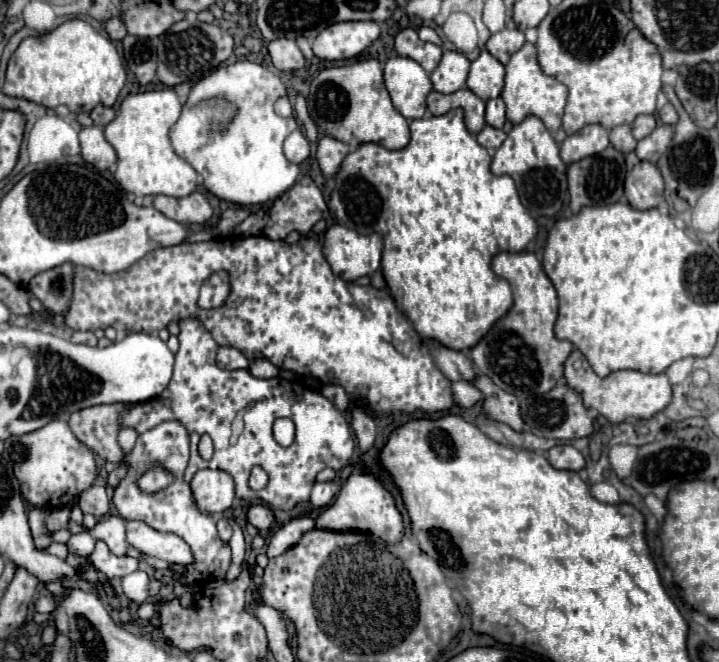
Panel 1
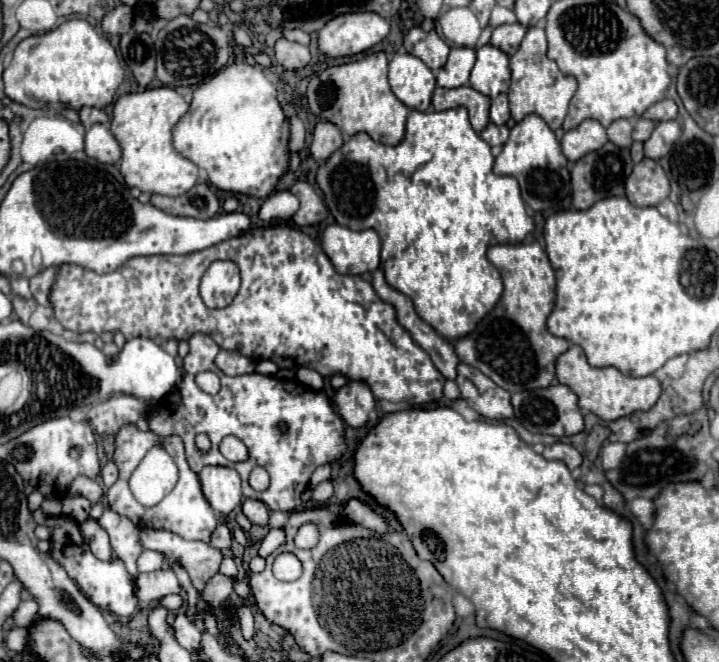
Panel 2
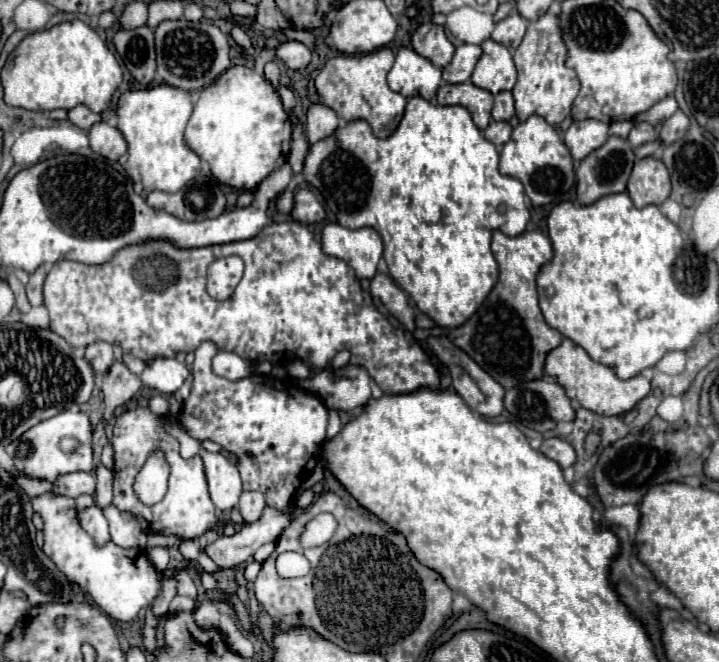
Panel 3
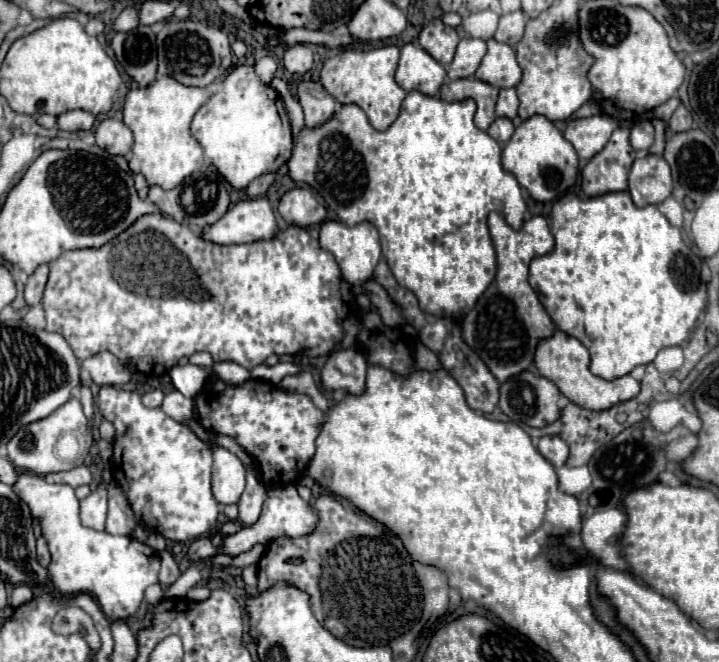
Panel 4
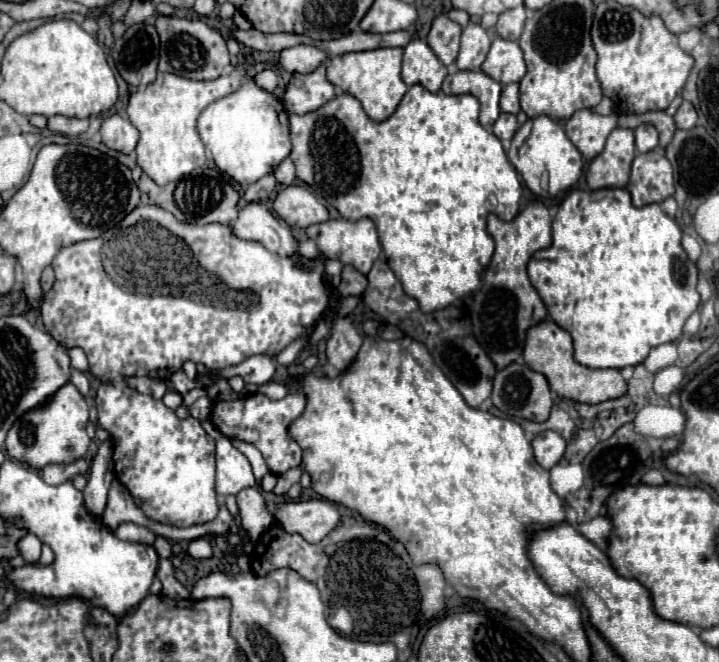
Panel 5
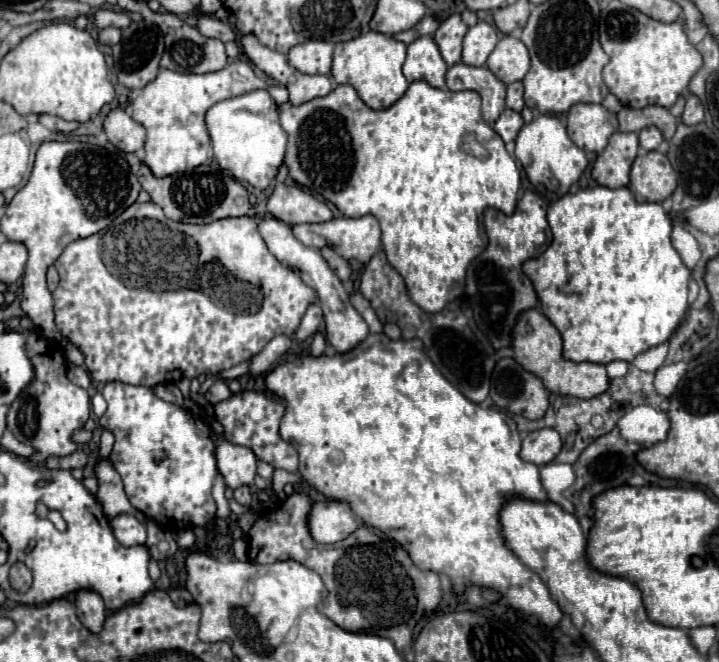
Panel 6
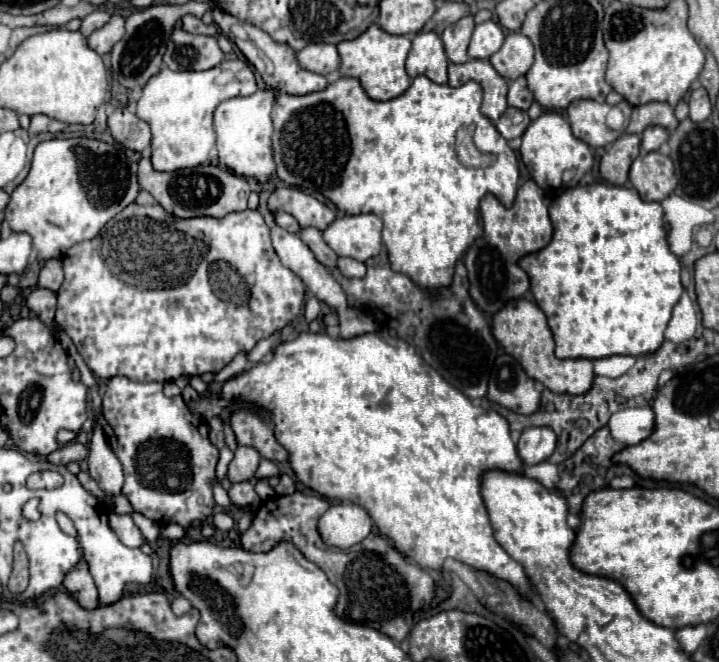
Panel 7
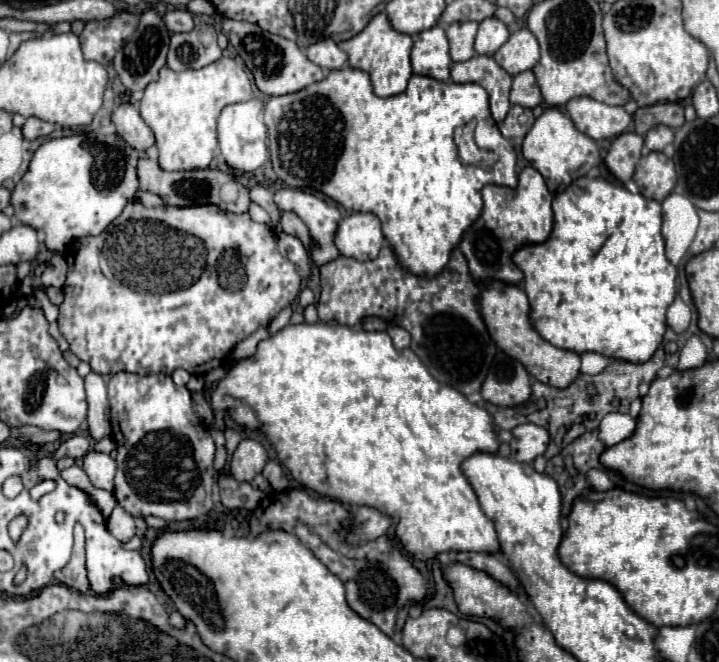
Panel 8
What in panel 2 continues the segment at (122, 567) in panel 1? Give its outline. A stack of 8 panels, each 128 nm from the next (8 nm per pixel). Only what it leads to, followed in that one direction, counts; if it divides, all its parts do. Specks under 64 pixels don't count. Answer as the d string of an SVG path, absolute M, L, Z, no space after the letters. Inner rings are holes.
M86 520L80 524L80 530L82 530L82 536L84 536L84 542L90 546L92 554L102 560L102 562L108 562L112 560L112 550L110 550L110 542L108 542L108 534L98 526L96 520ZM142 550L142 554L138 556L138 570L140 570L140 572L158 570L162 564L164 564L164 556L160 556L158 552Z

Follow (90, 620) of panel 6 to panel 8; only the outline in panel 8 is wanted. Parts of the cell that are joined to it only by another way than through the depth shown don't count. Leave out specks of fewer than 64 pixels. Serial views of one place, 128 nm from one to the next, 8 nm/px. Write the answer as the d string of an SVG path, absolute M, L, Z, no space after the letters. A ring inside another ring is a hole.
M76 526L74 528L74 552L70 562L56 572L56 580L62 582L64 586L70 586L78 592L88 592L90 582L88 582L88 572L86 572L86 554L84 554L84 528Z

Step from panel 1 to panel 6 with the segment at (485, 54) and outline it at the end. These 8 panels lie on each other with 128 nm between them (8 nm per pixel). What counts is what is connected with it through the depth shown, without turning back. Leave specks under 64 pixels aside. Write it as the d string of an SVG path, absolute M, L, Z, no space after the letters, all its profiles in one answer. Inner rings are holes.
M502 36L494 52L488 56L486 66L504 84L512 84L522 80L530 70L530 56L518 38Z

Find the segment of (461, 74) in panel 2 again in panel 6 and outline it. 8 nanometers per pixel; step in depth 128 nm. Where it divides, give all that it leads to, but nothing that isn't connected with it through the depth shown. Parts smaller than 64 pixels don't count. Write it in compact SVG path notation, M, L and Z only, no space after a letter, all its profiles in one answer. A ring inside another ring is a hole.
M480 20L476 26L470 26L464 36L462 62L468 66L484 66L486 58L490 56L496 44L498 44L496 28Z

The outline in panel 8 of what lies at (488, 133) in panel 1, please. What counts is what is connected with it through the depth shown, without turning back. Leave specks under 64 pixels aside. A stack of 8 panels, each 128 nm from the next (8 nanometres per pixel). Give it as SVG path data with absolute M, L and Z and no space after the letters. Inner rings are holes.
M512 106L506 120L502 122L502 134L506 138L522 138L534 124L534 116L530 108Z

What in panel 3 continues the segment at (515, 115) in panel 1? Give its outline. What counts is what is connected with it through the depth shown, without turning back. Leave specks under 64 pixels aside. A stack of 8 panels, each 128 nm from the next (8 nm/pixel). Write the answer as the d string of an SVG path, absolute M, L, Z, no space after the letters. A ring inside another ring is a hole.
M544 14L536 22L530 22L522 44L514 54L518 80L516 86L512 88L512 94L516 102L516 116L520 122L524 122L532 114L538 114L548 124L558 126L570 114L570 104L580 90L580 82L576 78L576 72L568 68L564 62L566 48L560 36L560 28L556 24L556 16Z

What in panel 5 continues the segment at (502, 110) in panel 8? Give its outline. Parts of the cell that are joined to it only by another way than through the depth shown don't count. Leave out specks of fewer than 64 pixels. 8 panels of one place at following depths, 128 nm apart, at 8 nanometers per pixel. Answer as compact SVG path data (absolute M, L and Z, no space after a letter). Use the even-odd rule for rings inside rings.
M458 70L454 74L448 74L442 84L442 92L476 96L480 102L480 124L484 128L494 124L500 114L498 98L500 98L502 86L480 70Z

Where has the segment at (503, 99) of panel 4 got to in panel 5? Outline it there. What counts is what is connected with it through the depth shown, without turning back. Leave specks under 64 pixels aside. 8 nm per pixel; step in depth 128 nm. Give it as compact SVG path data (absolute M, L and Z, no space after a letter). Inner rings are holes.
M506 84L502 88L500 96L500 110L506 114L518 114L520 102L518 102L518 84Z

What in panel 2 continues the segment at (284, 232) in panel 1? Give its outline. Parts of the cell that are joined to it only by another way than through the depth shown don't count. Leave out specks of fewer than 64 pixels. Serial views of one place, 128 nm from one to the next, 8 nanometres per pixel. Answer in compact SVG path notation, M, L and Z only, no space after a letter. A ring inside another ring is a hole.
M300 180L296 182L290 192L294 192L300 200L300 210L290 218L292 224L296 226L312 226L316 222L322 222L328 216L328 208L324 206L322 198L316 194L316 190L312 188L312 184Z

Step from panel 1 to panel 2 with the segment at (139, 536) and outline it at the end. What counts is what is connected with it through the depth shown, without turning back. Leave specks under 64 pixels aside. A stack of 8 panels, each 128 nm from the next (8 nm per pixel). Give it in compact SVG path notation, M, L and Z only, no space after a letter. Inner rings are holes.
M140 528L140 544L146 550L160 552L168 560L176 560L192 578L192 584L202 592L210 576L218 572L222 554L204 542L190 542L168 530Z

